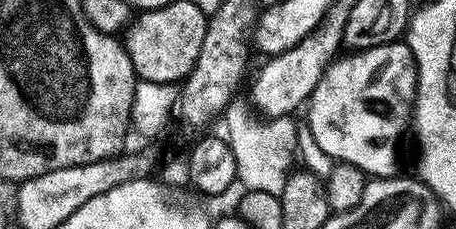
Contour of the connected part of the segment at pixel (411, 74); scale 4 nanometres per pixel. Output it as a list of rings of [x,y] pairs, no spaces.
[[[395,42],[392,44],[381,44],[375,48],[364,48],[355,51],[354,57],[343,55],[341,58],[335,59],[326,68],[326,72],[320,78],[320,82],[316,86],[316,90],[310,95],[308,101],[308,109],[310,108],[310,117],[308,117],[308,123],[312,130],[312,138],[316,142],[316,146],[320,146],[323,157],[329,158],[331,161],[341,162],[344,164],[351,164],[360,169],[361,172],[365,172],[367,177],[370,178],[385,178],[393,176],[399,171],[398,168],[398,143],[402,140],[402,135],[405,134],[406,128],[411,127],[412,113],[414,111],[414,98],[418,95],[418,67],[414,61],[414,55],[410,49],[409,44],[405,42]]]

